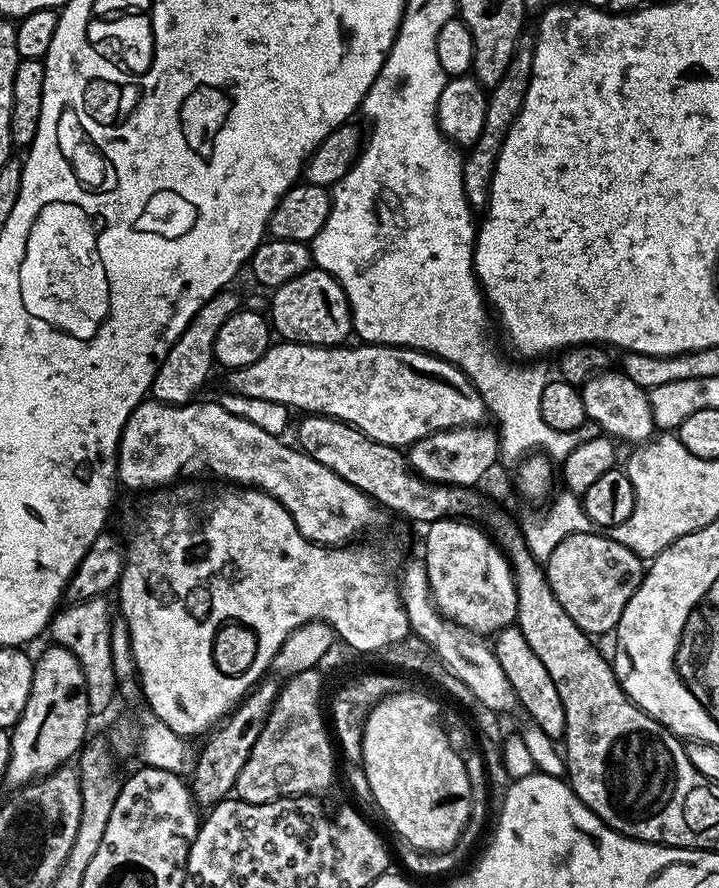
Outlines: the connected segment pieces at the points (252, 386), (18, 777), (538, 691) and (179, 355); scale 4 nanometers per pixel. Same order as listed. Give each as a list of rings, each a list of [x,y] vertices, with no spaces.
[[[291,342],[273,343],[267,350],[266,354],[262,354],[262,358],[258,358],[258,362],[254,362],[245,368],[234,368],[227,373],[228,384],[233,393],[237,396],[245,396],[248,400],[265,400],[266,402],[274,402],[275,404],[283,404],[289,410],[295,410],[300,414],[315,414],[317,416],[333,416],[336,420],[345,420],[346,423],[354,425],[358,430],[362,430],[362,434],[366,434],[370,438],[374,438],[374,442],[382,442],[386,446],[394,446],[401,450],[407,449],[409,446],[418,443],[422,438],[426,438],[431,432],[445,432],[451,428],[463,428],[465,426],[476,426],[481,423],[480,420],[486,416],[484,399],[480,396],[480,392],[468,380],[466,374],[462,374],[462,370],[458,370],[450,362],[439,360],[436,356],[432,356],[429,352],[422,352],[415,348],[405,348],[403,346],[393,346],[391,344],[378,344],[375,342],[367,342],[368,344],[356,344],[353,348],[349,346],[333,346],[331,348],[319,348],[313,344],[293,344]]]
[[[51,647],[35,657],[26,710],[22,710],[18,722],[10,730],[12,741],[6,780],[12,786],[31,784],[65,767],[71,761],[68,759],[71,756],[73,759],[84,747],[89,735],[88,687],[82,666],[70,650]]]
[[[515,626],[503,628],[501,632],[495,633],[494,640],[496,640],[494,651],[498,658],[498,666],[502,666],[502,674],[506,674],[510,682],[517,705],[521,709],[524,707],[527,719],[531,723],[537,724],[554,742],[559,741],[564,735],[566,714],[562,710],[562,698],[558,694],[558,686],[554,686],[546,666],[542,666],[538,654],[530,650],[520,628]]]
[[[232,290],[220,292],[210,302],[194,314],[194,318],[182,330],[182,334],[170,346],[166,358],[158,366],[156,377],[150,389],[150,396],[153,400],[161,400],[163,404],[190,404],[197,399],[196,396],[204,388],[204,383],[208,380],[208,375],[214,369],[214,342],[218,338],[218,330],[222,330],[222,322],[230,318],[234,313],[241,311],[242,304]]]

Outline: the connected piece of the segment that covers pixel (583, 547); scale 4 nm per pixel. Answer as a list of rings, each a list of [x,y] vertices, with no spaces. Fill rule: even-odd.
[[[596,530],[562,538],[554,554],[550,554],[544,564],[554,598],[558,598],[558,602],[562,602],[562,610],[574,618],[574,626],[593,638],[615,629],[622,618],[622,610],[626,610],[626,602],[630,602],[638,590],[645,571],[645,561],[634,554],[634,550],[626,550],[622,542],[614,542],[611,535]]]

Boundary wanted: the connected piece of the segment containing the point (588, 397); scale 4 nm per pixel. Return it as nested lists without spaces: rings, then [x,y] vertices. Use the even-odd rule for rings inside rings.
[[[601,370],[589,376],[580,388],[588,420],[596,423],[600,427],[597,429],[613,441],[625,440],[628,446],[639,446],[645,440],[652,439],[657,431],[656,416],[652,413],[655,412],[654,406],[645,388],[632,382],[623,370],[612,371]]]

